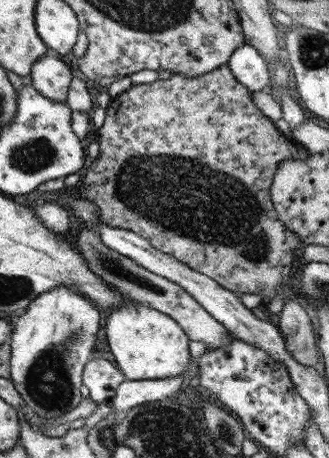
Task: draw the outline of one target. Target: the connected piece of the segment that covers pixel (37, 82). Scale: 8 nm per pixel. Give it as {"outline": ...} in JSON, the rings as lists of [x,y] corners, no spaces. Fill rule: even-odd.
{"outline":[[[46,54],[38,57],[28,76],[29,83],[44,97],[68,104],[67,92],[72,74],[58,56]]]}

